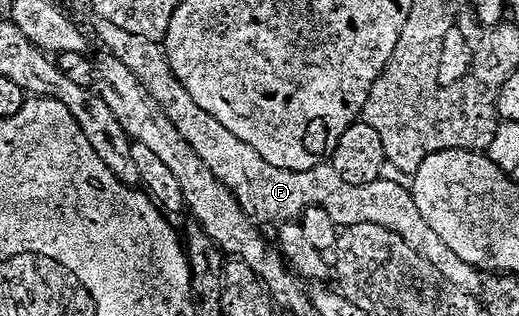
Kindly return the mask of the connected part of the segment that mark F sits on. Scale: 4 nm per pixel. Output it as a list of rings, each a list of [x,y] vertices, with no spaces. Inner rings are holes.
[[[95,16],[95,32],[104,45],[106,51],[112,52],[137,78],[141,78],[141,86],[157,98],[161,110],[169,114],[169,122],[181,130],[181,138],[197,150],[197,158],[217,174],[217,178],[237,198],[237,202],[243,207],[243,211],[256,221],[275,220],[274,222],[294,221],[299,218],[307,207],[321,207],[329,212],[333,222],[338,226],[360,224],[369,222],[373,226],[385,226],[385,230],[393,230],[421,258],[433,262],[434,268],[441,270],[453,286],[461,286],[461,290],[479,294],[482,290],[484,277],[480,269],[473,267],[465,258],[459,257],[438,234],[433,231],[433,226],[425,222],[421,210],[417,210],[417,202],[413,202],[413,194],[410,188],[397,186],[397,182],[389,182],[385,179],[377,179],[373,182],[358,184],[357,182],[345,182],[337,170],[333,170],[330,162],[324,162],[313,166],[309,170],[289,170],[281,166],[273,166],[273,162],[265,162],[249,142],[241,142],[233,130],[225,130],[209,110],[201,110],[197,102],[193,102],[189,90],[181,84],[177,74],[173,72],[173,66],[169,66],[167,52],[162,43],[153,38],[144,38],[142,34],[133,34],[130,30],[121,30],[114,22]]]

